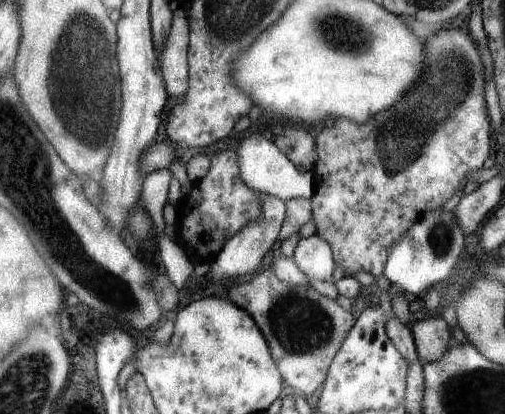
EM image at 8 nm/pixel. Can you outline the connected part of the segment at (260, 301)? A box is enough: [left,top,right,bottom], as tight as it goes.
[230,270,356,396]

